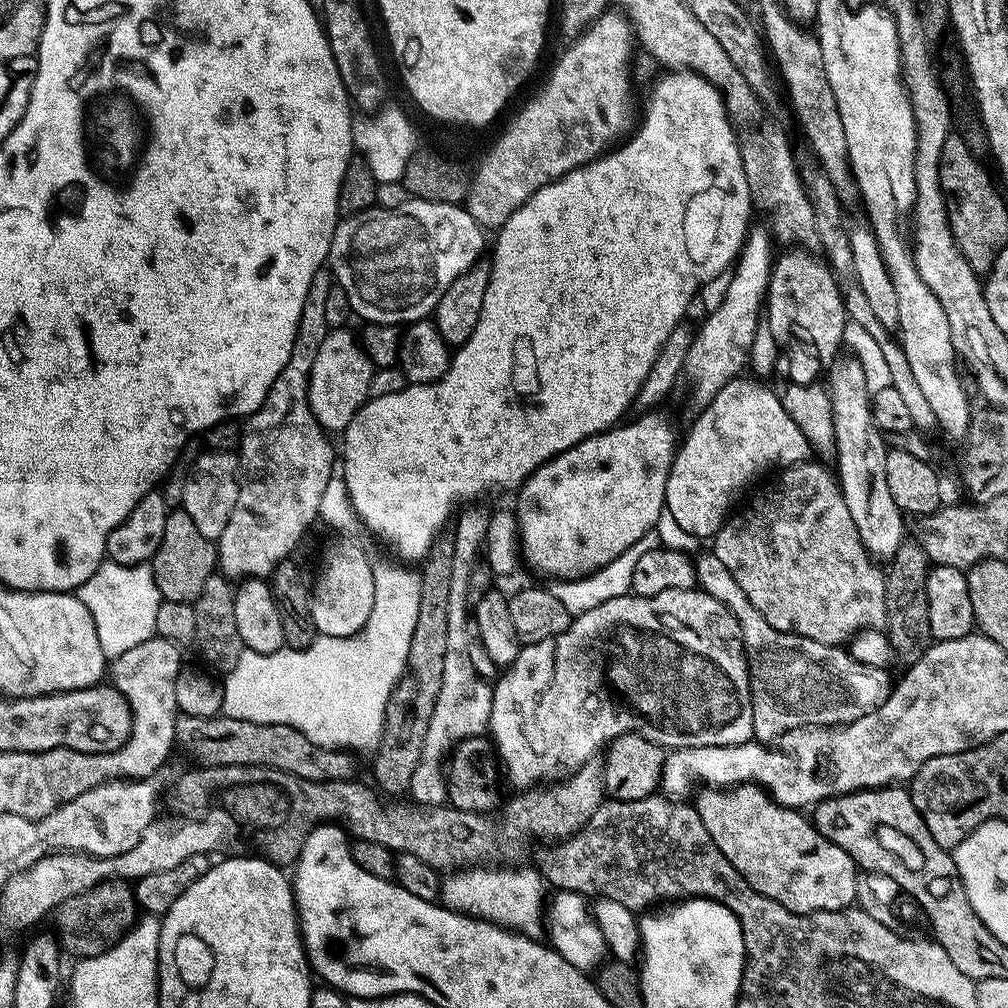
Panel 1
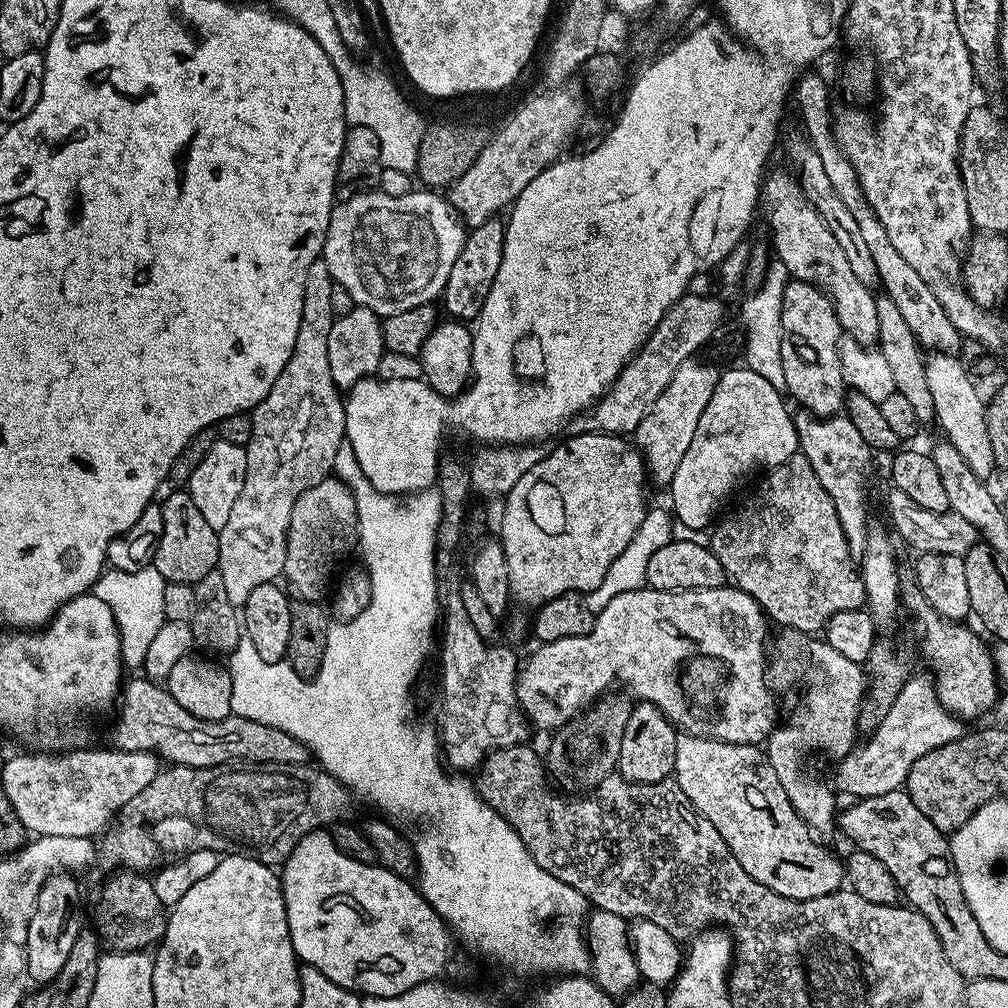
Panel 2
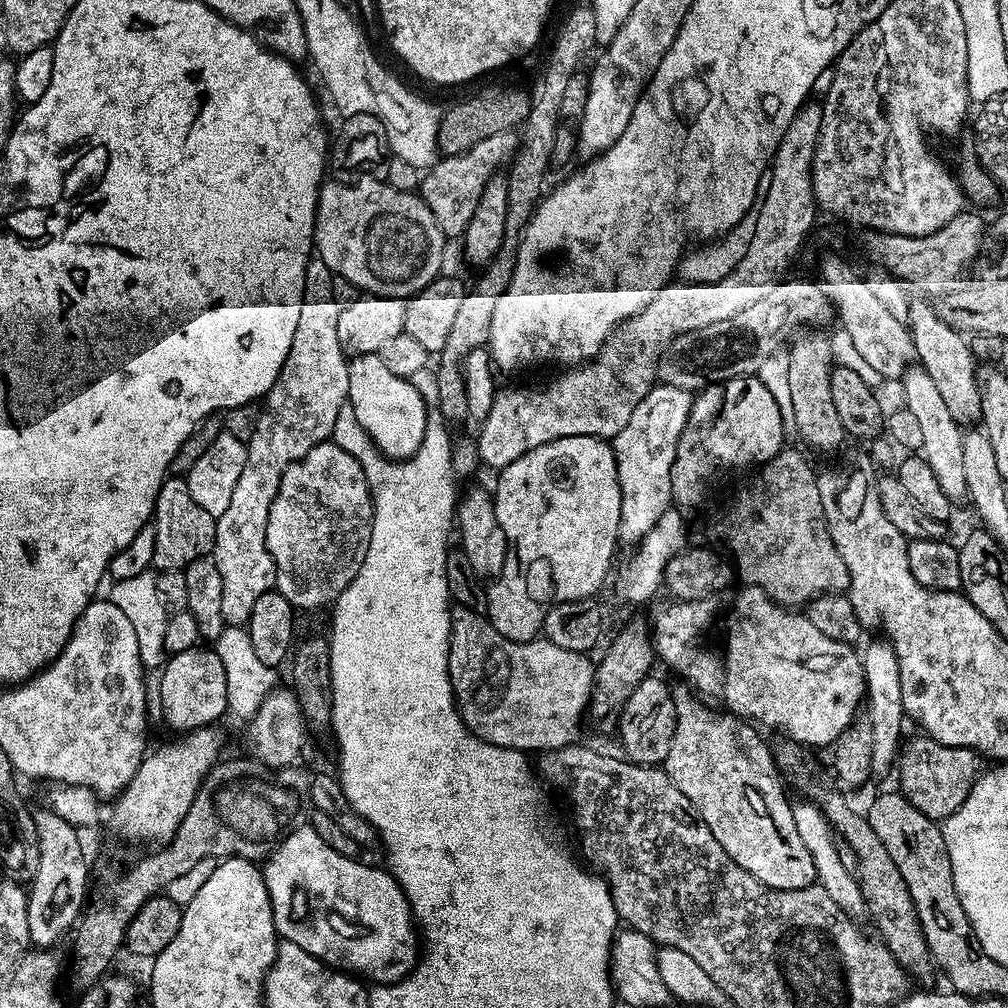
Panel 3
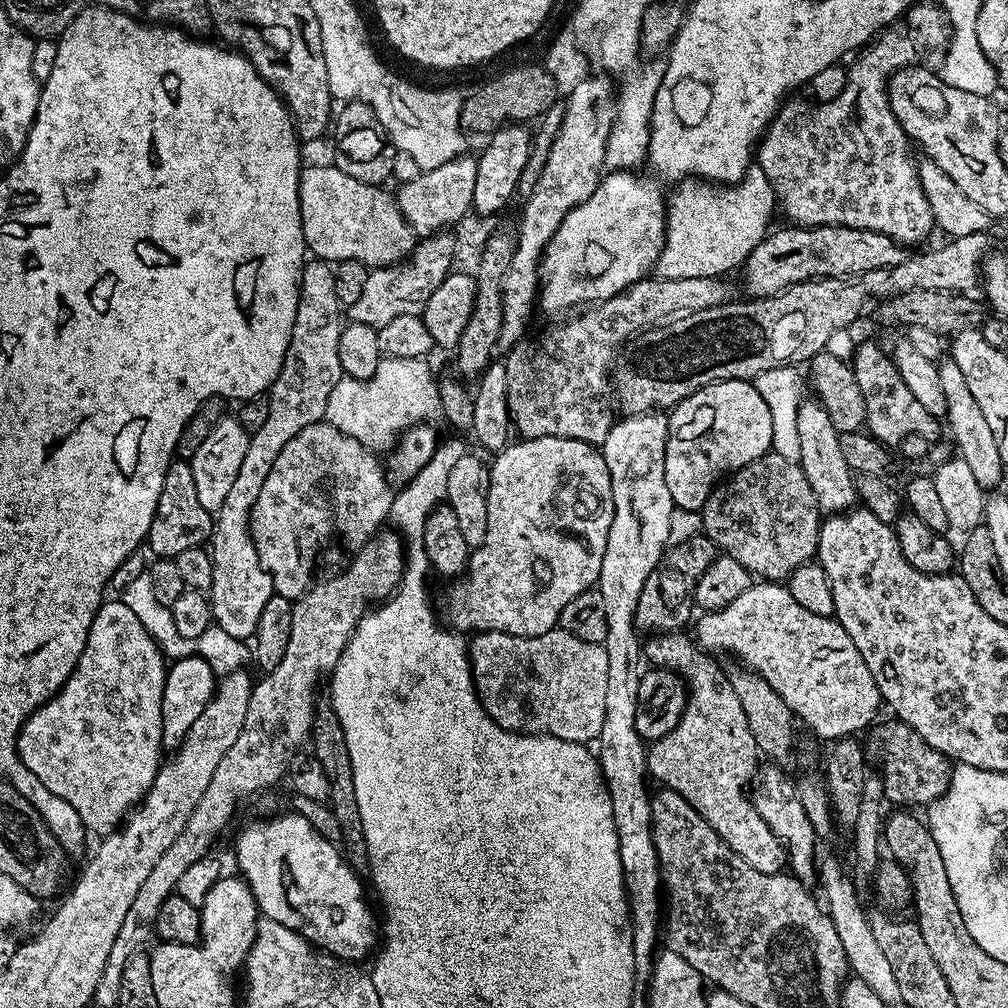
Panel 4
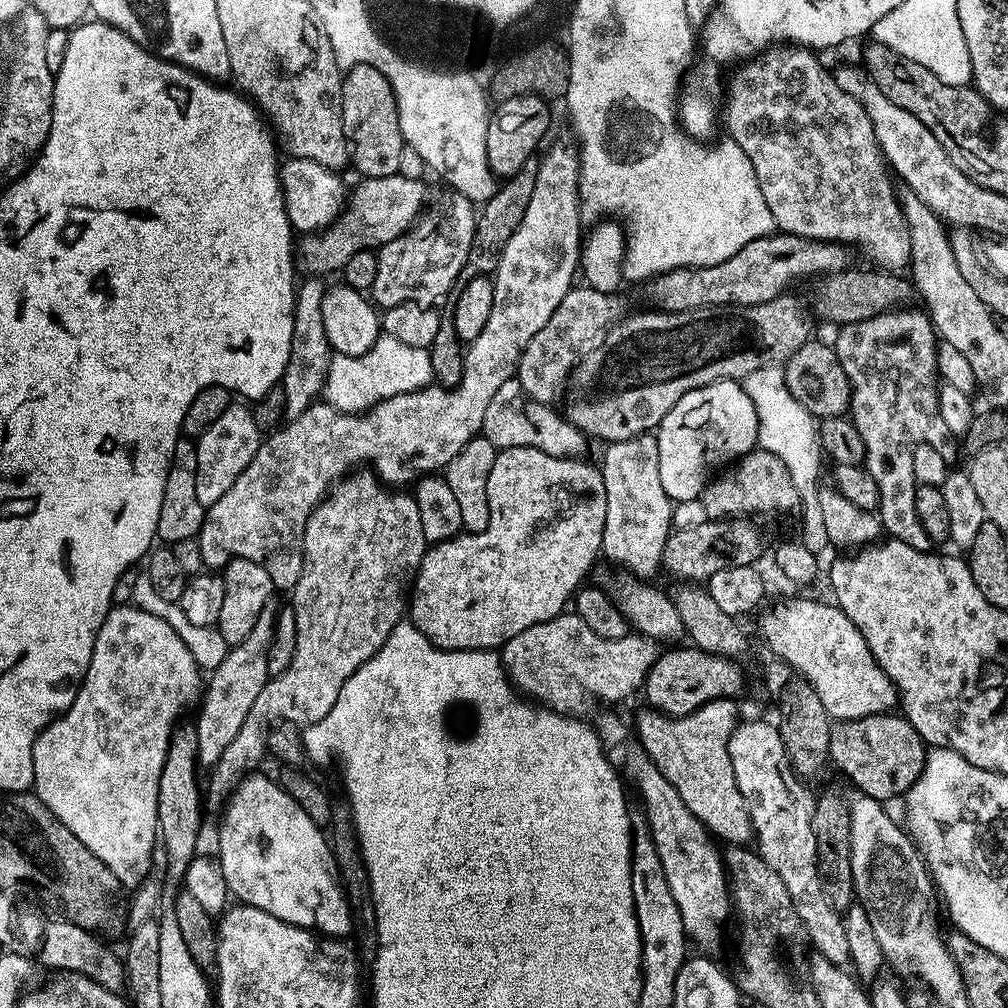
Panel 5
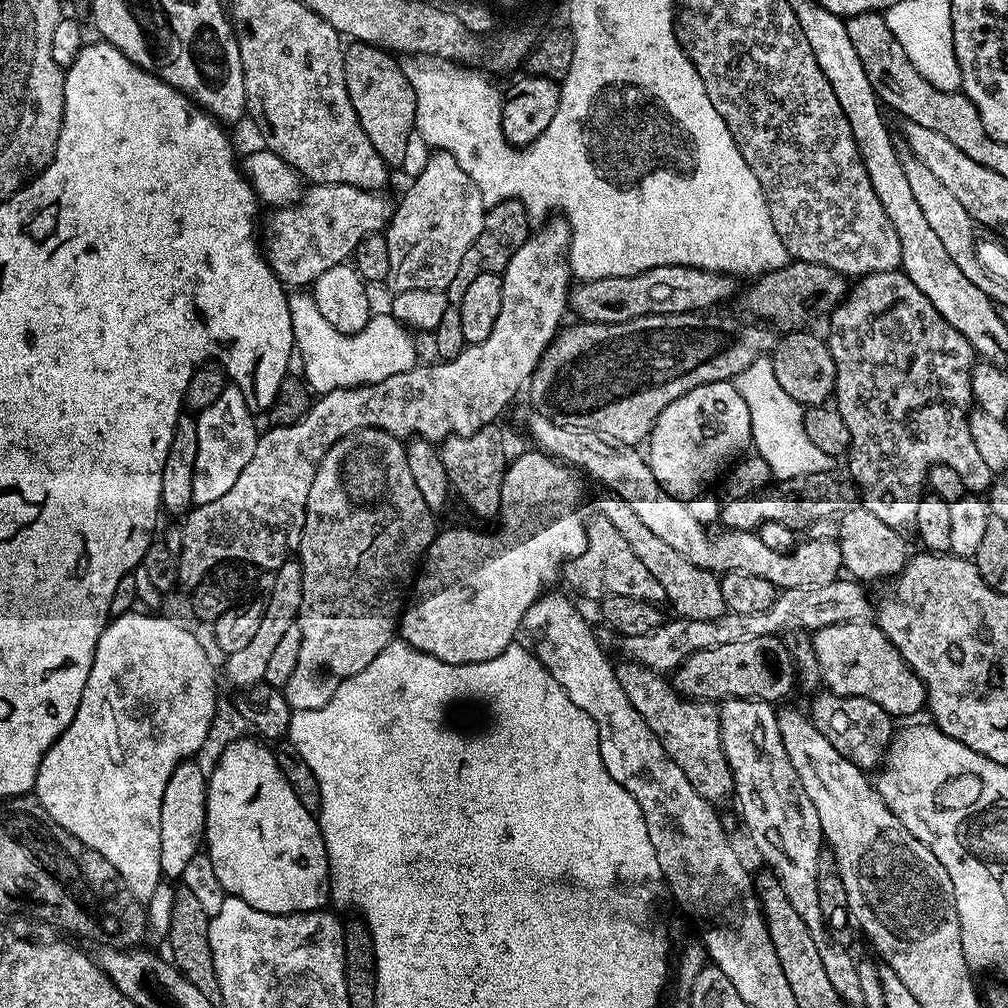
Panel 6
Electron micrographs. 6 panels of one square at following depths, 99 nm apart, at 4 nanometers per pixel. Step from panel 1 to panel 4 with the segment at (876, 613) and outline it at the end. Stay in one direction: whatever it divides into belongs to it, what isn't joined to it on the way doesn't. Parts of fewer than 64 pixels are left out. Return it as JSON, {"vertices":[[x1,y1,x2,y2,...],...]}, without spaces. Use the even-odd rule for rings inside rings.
{"vertices":[[779,450,762,454,762,458,754,458,754,462,731,473,712,489,702,509,703,535,709,536,723,555,742,562,753,577,768,582,787,581,791,572,815,557,821,523,822,513,806,474,793,457,783,456]]}

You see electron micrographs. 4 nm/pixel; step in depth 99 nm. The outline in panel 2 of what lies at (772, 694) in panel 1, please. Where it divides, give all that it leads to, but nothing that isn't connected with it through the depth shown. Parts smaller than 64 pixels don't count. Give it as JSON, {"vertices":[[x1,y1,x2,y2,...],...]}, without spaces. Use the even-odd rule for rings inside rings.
{"vertices":[[791,630,779,634,770,646,769,679,784,686,800,685,802,698,792,720,773,728,764,749,795,812,813,836,826,844,838,824,835,791,830,784,828,786,806,770,806,760,812,750,822,750,839,762,854,749,859,731,857,718,867,692,867,675,861,665,843,657,823,639]]}

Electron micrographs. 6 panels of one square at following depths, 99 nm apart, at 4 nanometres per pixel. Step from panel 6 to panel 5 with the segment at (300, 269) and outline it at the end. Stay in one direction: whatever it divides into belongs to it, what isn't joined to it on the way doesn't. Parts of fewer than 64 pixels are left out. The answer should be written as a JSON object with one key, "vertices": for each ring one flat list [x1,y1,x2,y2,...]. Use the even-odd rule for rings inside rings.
{"vertices":[[397,174,386,178,364,178,359,182,361,184,353,192,351,189,344,211,332,225,319,234,299,237,294,256,299,267,308,271,309,277,323,277,323,272,339,273,356,252,379,250,386,242,397,240,420,219,429,203,427,183,424,180]]}

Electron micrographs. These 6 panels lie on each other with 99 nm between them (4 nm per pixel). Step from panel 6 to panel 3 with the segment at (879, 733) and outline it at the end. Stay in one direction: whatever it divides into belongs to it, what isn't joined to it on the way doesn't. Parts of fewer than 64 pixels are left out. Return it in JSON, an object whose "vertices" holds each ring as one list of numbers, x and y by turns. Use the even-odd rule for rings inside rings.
{"vertices":[[919,734,912,741,903,745,898,756,898,776,900,772,899,791,922,814,926,814,932,820,942,822,970,794,974,782,982,774,982,757,980,753,969,748,955,748,954,746,942,746,942,742,932,739,927,734]]}

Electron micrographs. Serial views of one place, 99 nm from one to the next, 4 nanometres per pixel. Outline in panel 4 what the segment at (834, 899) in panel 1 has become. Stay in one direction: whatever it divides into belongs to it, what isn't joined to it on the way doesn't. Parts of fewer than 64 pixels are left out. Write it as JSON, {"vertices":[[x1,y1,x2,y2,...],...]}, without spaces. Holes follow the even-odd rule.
{"vertices":[[704,670,702,674,702,685,698,687,696,696,689,695,688,699,692,701,691,708,685,708,678,726,670,730,670,734,663,736,661,740,651,741,647,749,648,754,648,775,653,781,661,780,659,783,665,788,674,790,710,822,712,829,720,835,754,870,762,870,762,874,774,874,785,867,786,857,784,848,778,842,778,838,762,822,758,814,753,797,744,787,753,783,754,777,758,772,758,749,754,742,754,734,750,734,750,722,746,722,746,714,742,710,742,702,738,694,734,694,734,686,726,679,723,671]]}

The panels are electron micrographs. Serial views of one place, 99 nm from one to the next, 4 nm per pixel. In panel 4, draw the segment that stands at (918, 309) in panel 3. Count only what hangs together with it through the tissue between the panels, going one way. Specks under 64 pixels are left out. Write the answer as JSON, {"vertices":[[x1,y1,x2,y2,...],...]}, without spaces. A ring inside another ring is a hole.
{"vertices":[[948,358,939,365,940,381,942,382,942,394,946,394,946,406,948,414,946,417,946,428,950,431,952,440,956,443,959,459,970,466,974,478,986,490,992,490,999,485,1000,475,1006,470,1002,458,998,458,998,446,994,442,994,433,990,431,990,426,979,408,978,402,970,394,966,377,962,375,962,370,958,370,956,363]]}

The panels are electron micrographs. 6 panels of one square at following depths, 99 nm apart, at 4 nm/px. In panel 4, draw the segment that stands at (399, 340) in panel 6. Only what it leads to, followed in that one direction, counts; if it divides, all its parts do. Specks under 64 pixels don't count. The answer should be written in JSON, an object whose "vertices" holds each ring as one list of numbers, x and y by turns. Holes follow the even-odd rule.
{"vertices":[[385,356,368,380,344,376,330,392,324,420,356,440,377,440,380,444,417,422,431,421,431,416,440,412,440,395,436,385,437,373,432,373,428,363,427,359]]}

